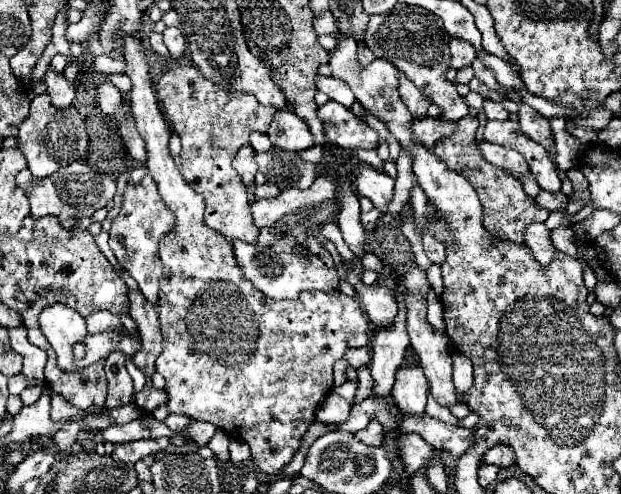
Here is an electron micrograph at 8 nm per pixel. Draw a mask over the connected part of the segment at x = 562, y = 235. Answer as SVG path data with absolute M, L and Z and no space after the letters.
M560 226L560 228L552 230L552 240L554 240L554 246L556 246L560 252L578 258L578 250L576 250L572 226Z

